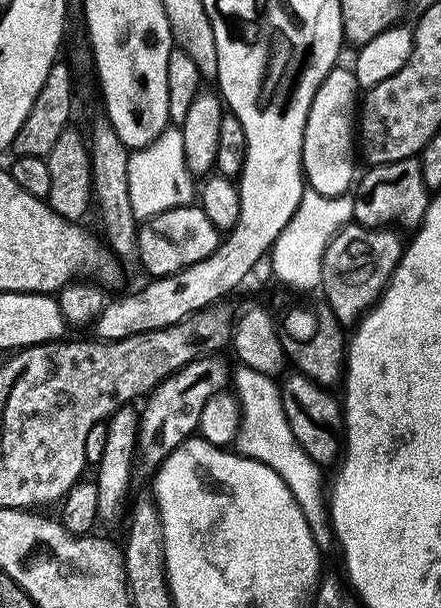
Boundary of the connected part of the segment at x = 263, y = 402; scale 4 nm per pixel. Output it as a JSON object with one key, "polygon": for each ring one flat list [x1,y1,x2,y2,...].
{"polygon":[[243,365,237,369,232,376,232,384,238,388,236,396,241,405,237,451,245,458,254,459,272,468,288,484,289,490,300,504,301,511,304,512,305,519,308,520,309,527,312,528,319,550,328,554,330,550,335,549,337,538,327,506,328,498,327,495,326,498,324,496,321,467,300,448,299,442,294,437,291,425,288,424,287,413,284,412,282,391,277,388,277,381]]}

